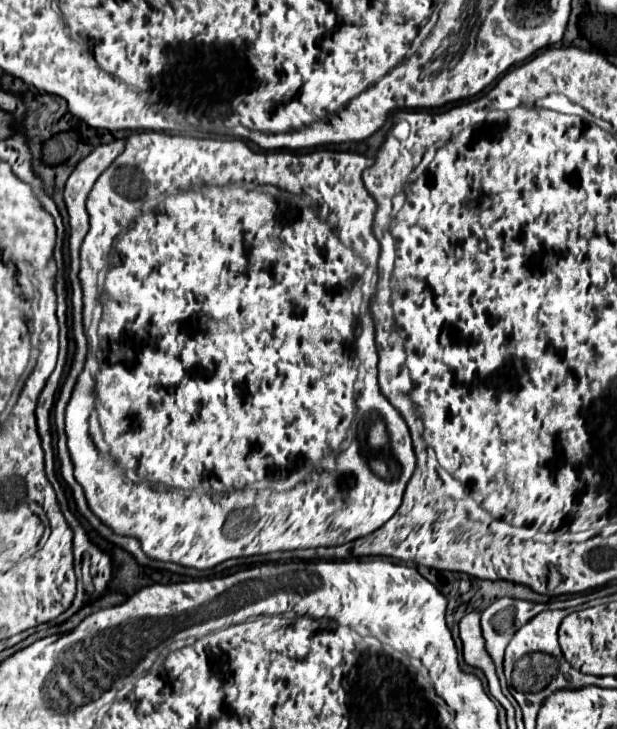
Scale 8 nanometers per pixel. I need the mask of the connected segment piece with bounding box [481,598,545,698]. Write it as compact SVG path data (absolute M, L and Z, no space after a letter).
M499 598L491 606L487 606L481 614L481 628L487 642L487 652L491 654L497 676L501 680L503 692L511 698L507 690L507 682L503 676L503 652L513 634L533 616L545 610L545 604L535 604L529 600L517 600L517 598Z

